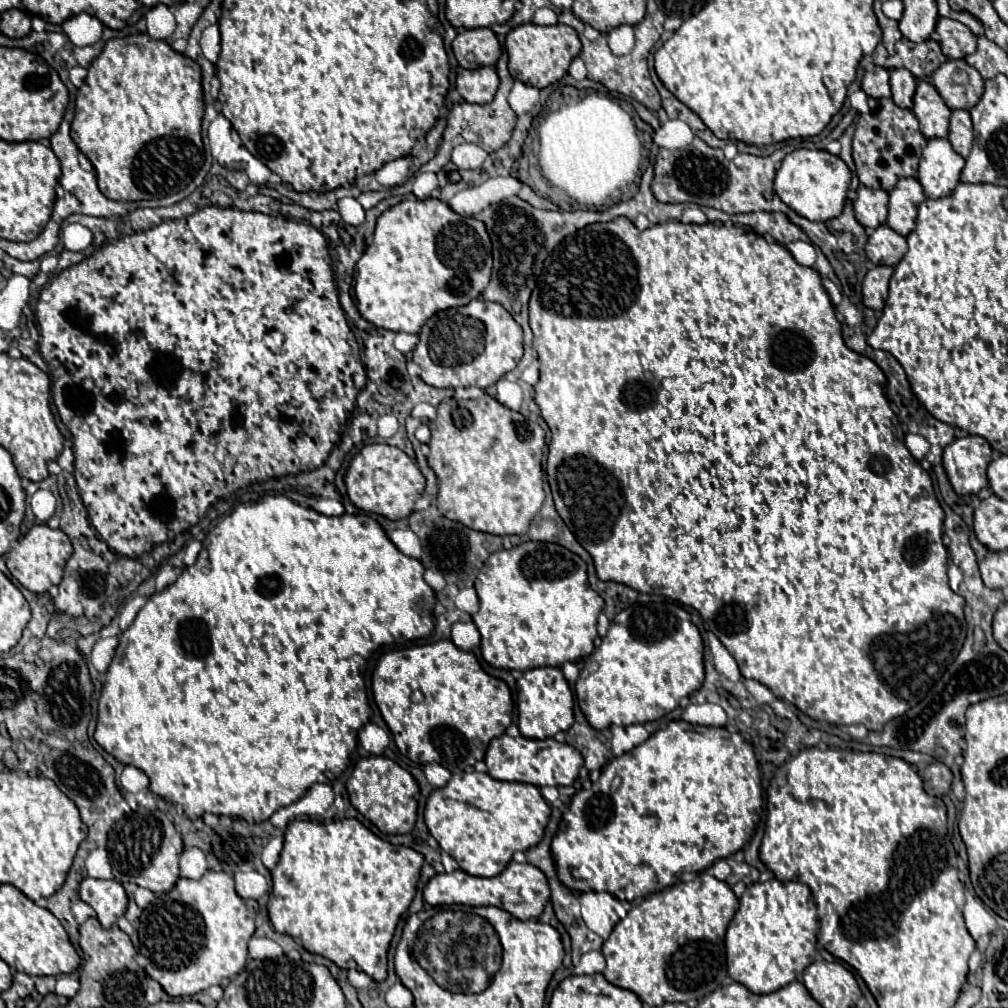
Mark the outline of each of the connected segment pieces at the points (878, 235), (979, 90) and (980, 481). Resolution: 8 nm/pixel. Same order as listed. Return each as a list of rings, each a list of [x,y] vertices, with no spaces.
[[[887,224],[875,228],[865,244],[867,260],[881,266],[897,266],[907,252],[907,242],[901,234],[893,232]]]
[[[947,60],[931,74],[931,84],[951,110],[971,110],[983,94],[983,78],[965,60]]]
[[[981,436],[957,438],[943,450],[943,468],[957,494],[979,494],[987,488],[989,462],[991,446]]]

